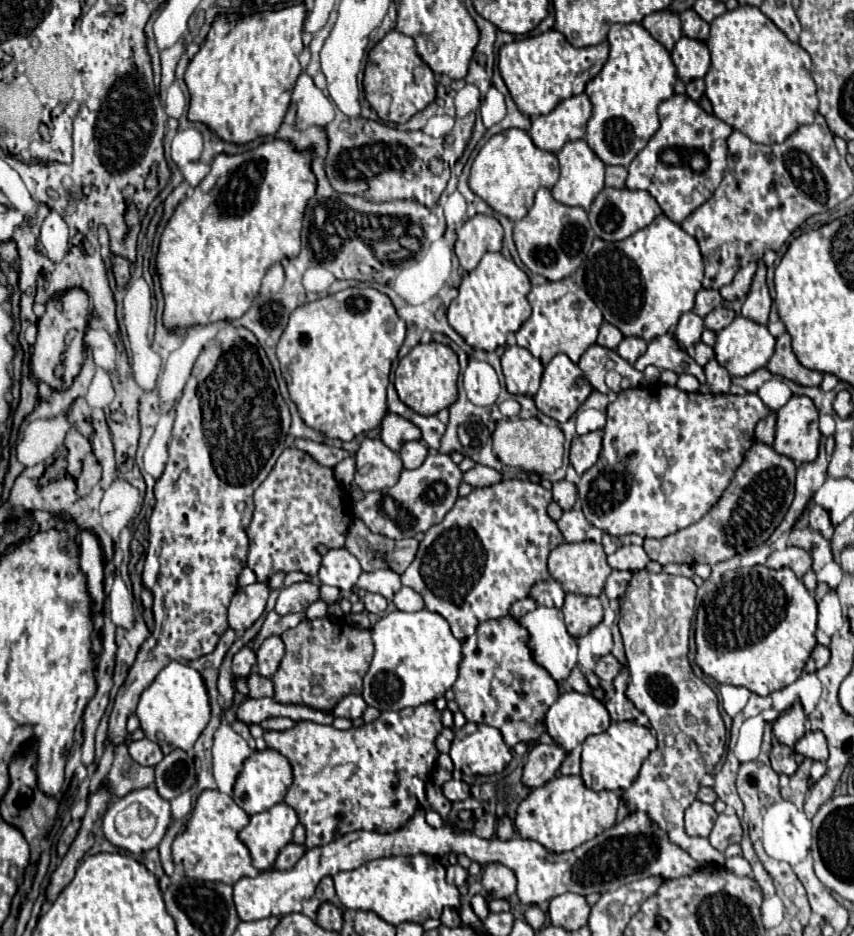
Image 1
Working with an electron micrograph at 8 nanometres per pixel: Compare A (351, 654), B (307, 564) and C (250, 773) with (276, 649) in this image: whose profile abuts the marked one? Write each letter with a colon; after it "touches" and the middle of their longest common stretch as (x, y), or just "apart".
A: touches (284, 652)
B: apart
C: apart

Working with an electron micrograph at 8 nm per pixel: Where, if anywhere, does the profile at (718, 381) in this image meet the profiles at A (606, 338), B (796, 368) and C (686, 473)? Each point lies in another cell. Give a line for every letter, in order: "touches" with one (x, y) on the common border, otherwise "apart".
A: apart
B: apart
C: touches (716, 395)

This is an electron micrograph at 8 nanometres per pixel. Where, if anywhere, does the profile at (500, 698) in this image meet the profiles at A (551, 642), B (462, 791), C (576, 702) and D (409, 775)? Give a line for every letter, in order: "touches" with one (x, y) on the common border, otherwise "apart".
A: touches (531, 654)
B: apart
C: touches (545, 714)
D: apart

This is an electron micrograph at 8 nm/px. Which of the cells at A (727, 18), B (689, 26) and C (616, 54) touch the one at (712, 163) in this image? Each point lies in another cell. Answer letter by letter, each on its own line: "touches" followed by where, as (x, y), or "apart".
A: touches (722, 121)
B: apart
C: touches (655, 132)

